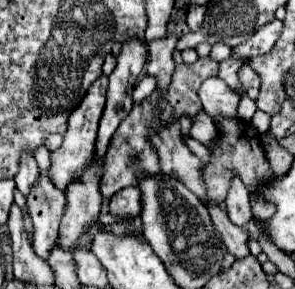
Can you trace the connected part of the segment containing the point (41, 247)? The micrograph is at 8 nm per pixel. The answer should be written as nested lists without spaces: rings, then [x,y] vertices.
[[[41,177],[37,187],[31,191],[27,205],[35,225],[35,253],[41,259],[49,257],[49,251],[55,243],[55,231],[59,229],[61,217],[65,213],[67,195],[57,189],[49,179]]]

